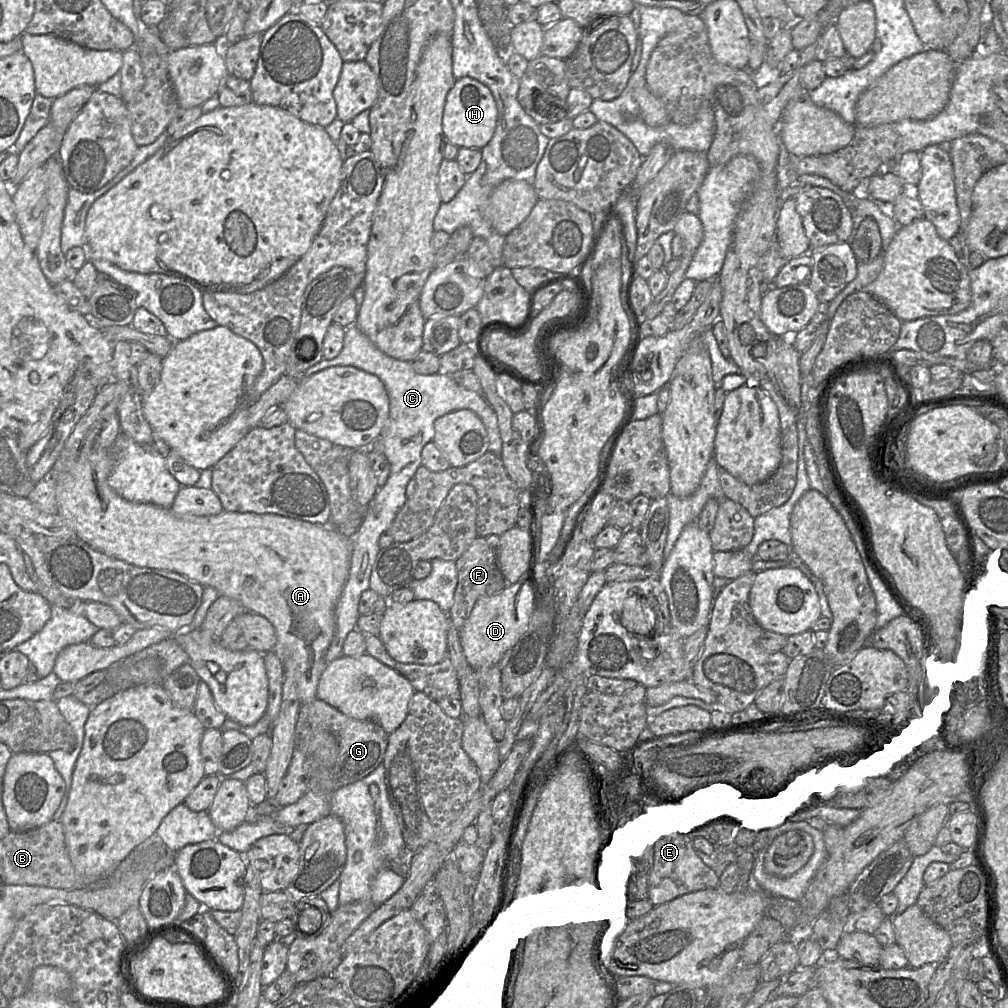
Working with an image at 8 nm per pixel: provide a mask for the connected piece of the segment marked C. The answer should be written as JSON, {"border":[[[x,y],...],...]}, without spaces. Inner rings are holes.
{"border":[[[356,324],[345,328],[343,348],[335,358],[321,360],[308,368],[303,376],[309,377],[332,366],[353,366],[377,376],[383,382],[389,398],[389,416],[382,435],[385,441],[384,455],[390,463],[390,473],[386,483],[378,487],[374,498],[368,505],[362,524],[352,538],[353,549],[349,575],[335,605],[335,632],[325,652],[326,662],[343,655],[344,640],[347,634],[356,628],[359,599],[362,592],[369,588],[373,565],[381,549],[378,543],[379,537],[390,527],[407,499],[407,483],[414,477],[416,470],[421,465],[423,447],[433,440],[435,420],[452,411],[471,410],[481,419],[486,429],[488,451],[500,457],[502,452],[502,439],[497,416],[483,395],[459,386],[451,375],[444,372],[431,375],[416,373],[409,361],[394,359],[379,350]]]}

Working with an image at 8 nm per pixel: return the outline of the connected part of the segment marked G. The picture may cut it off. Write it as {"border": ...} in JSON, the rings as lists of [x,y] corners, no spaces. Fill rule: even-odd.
{"border":[[[320,699],[301,703],[294,731],[292,759],[273,801],[278,807],[283,807],[295,803],[309,791],[331,795],[365,778],[383,763],[388,736],[377,722],[347,716]],[[319,732],[330,732],[337,740],[338,756],[332,766],[324,766],[315,759],[318,751],[316,734]]]}

